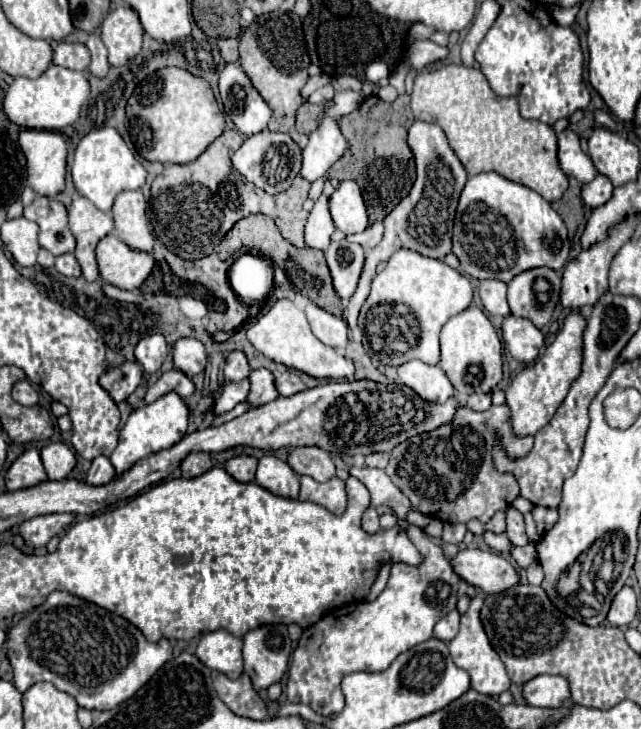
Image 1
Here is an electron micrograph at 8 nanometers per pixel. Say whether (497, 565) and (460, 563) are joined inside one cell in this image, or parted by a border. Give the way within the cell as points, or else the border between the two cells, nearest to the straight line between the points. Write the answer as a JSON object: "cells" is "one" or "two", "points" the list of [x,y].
{"cells":"one","points":[[477,570]]}

